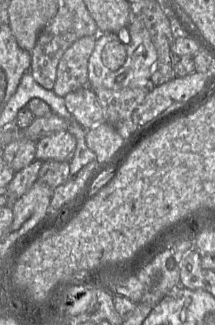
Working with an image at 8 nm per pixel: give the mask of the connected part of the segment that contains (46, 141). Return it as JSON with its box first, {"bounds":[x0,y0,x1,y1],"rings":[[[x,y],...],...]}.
{"bounds":[35,130,76,162],"rings":[[[67,130],[55,132],[36,143],[35,159],[70,162],[76,148],[76,138]]]}

